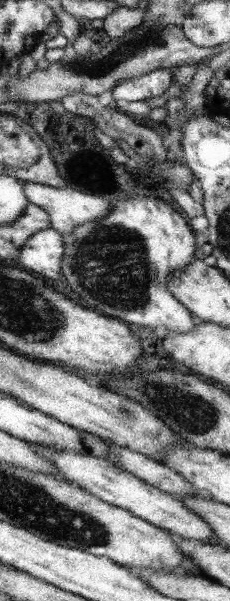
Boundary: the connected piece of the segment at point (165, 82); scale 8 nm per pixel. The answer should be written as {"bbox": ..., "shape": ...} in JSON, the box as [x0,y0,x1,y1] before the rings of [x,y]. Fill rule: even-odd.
{"bbox":[112,69,172,105],"shape":[[[155,69],[147,74],[142,74],[131,79],[125,79],[112,89],[115,105],[134,101],[148,101],[151,98],[165,95],[172,86],[171,71]]]}

